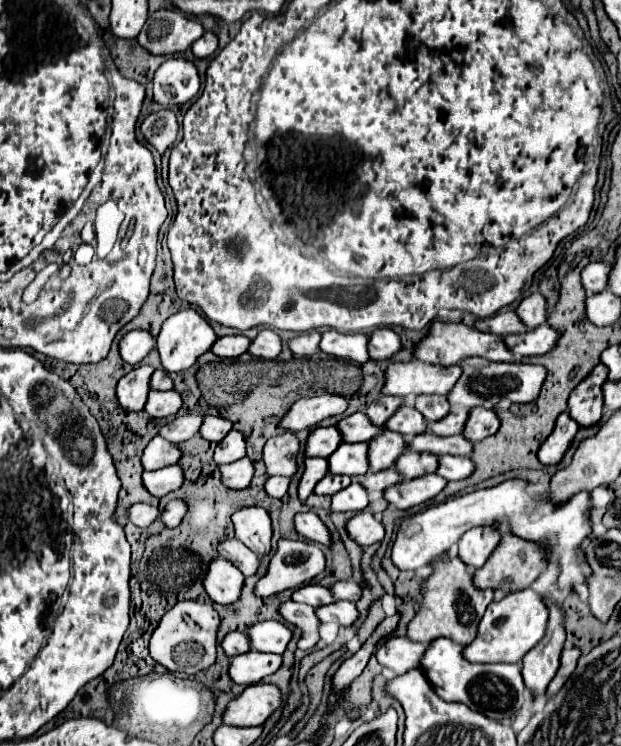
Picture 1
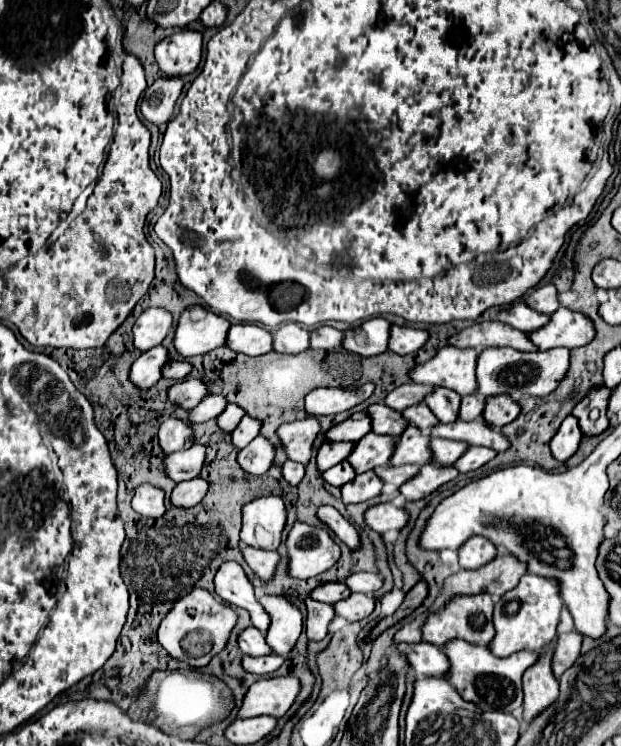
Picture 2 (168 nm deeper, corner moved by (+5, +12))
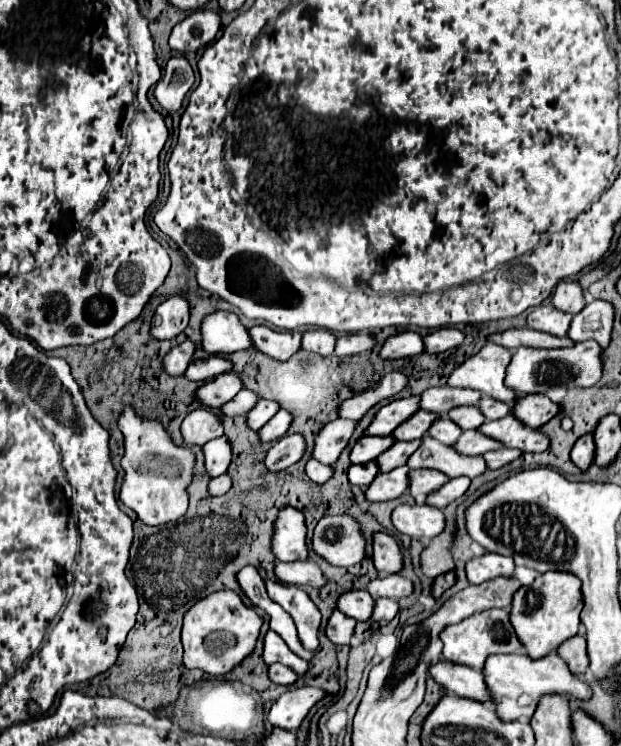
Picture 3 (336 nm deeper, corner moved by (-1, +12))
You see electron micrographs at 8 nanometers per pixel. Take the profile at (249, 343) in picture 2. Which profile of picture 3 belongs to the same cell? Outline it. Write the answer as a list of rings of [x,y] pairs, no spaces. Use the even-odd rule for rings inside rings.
[[[253,326],[249,332],[251,332],[253,346],[259,352],[263,352],[275,360],[289,360],[295,352],[301,350],[301,332],[299,330],[277,332],[267,326]]]

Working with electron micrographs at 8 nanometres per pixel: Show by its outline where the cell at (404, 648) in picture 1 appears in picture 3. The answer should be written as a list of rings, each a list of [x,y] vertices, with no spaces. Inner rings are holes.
[[[437,662],[435,666],[429,668],[429,674],[447,692],[453,692],[459,698],[469,698],[481,704],[485,702],[493,704],[491,694],[487,692],[487,684],[483,680],[483,672],[479,670],[461,664],[451,664],[451,662]]]

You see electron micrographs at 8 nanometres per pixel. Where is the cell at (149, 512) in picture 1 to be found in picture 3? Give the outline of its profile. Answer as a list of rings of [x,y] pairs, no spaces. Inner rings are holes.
[[[127,406],[119,414],[117,424],[125,440],[125,454],[121,460],[121,466],[125,470],[119,494],[121,502],[131,508],[147,526],[175,522],[185,516],[189,506],[187,486],[191,484],[195,474],[195,454],[187,446],[175,446],[171,434],[159,420],[139,418],[133,406]]]

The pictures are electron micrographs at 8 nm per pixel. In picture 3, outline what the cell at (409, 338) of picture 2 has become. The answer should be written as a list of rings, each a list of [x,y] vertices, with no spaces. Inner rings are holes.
[[[441,328],[433,334],[427,334],[423,338],[427,352],[435,354],[435,352],[445,352],[449,348],[457,348],[461,342],[465,340],[465,334],[457,328]]]

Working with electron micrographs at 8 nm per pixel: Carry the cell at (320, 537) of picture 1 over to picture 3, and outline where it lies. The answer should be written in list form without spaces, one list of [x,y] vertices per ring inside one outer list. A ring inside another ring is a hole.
[[[389,534],[373,536],[373,560],[381,574],[399,574],[403,570],[401,548]]]

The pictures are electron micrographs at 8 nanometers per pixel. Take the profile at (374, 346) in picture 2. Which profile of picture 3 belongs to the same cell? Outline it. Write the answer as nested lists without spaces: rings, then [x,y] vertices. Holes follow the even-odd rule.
[[[401,332],[397,336],[391,336],[381,348],[383,358],[407,358],[423,352],[425,352],[425,344],[421,334],[417,332]]]

